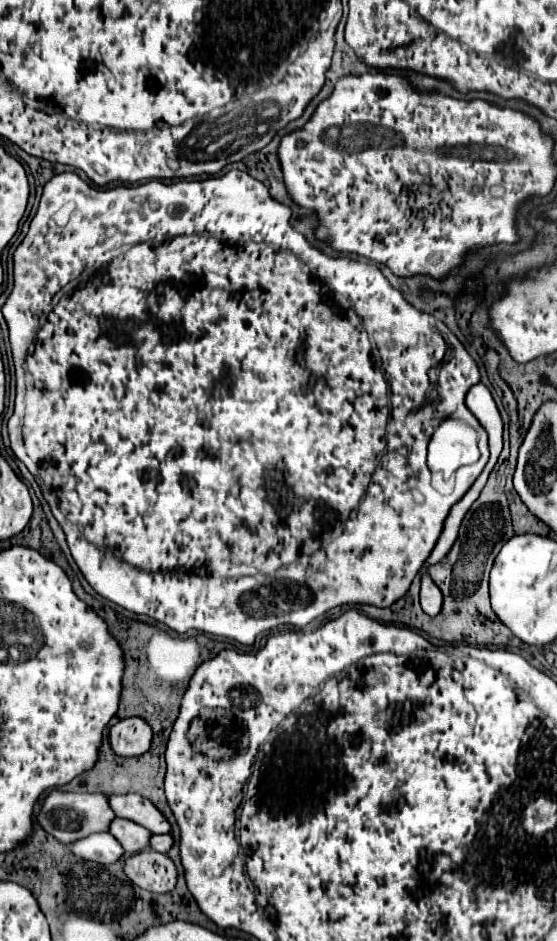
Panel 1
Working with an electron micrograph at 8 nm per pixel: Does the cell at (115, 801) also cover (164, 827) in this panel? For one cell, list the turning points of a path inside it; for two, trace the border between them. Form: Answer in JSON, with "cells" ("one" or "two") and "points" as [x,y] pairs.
{"cells":"one","points":[[119,806],[155,825]]}

